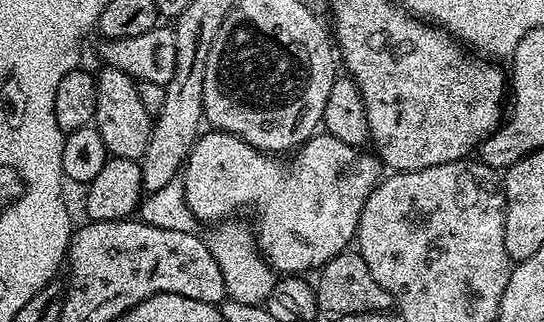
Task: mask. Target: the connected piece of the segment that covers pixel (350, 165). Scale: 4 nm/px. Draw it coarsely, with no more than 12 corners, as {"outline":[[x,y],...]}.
{"outline":[[207,129],[181,171],[196,220],[255,207],[279,273],[352,246],[381,164],[316,133],[292,163]]}

